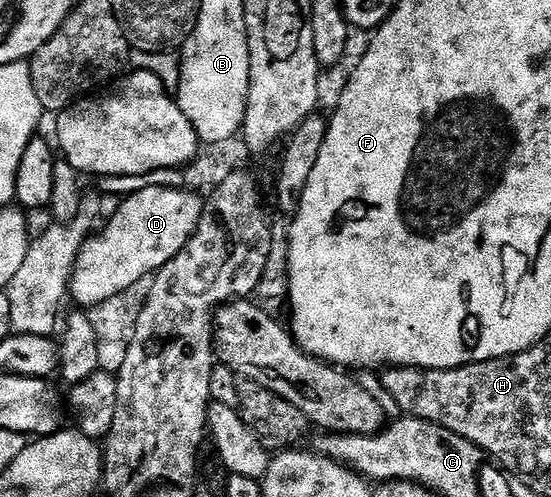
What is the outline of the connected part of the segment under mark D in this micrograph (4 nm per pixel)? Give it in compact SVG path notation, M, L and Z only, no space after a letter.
M154 186L136 191L121 202L103 233L87 237L70 277L68 293L75 306L95 307L113 300L144 275L157 273L182 250L196 231L204 204L197 192L187 189Z

